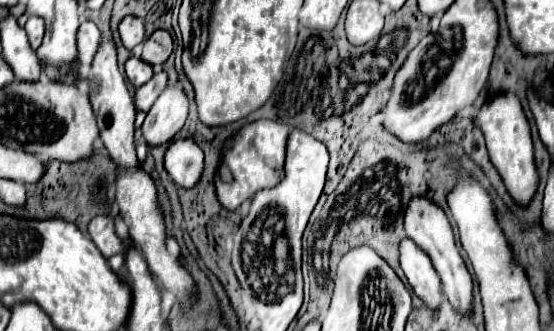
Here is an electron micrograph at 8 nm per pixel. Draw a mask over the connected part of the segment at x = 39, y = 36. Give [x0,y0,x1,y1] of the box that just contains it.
[25,16,43,50]

